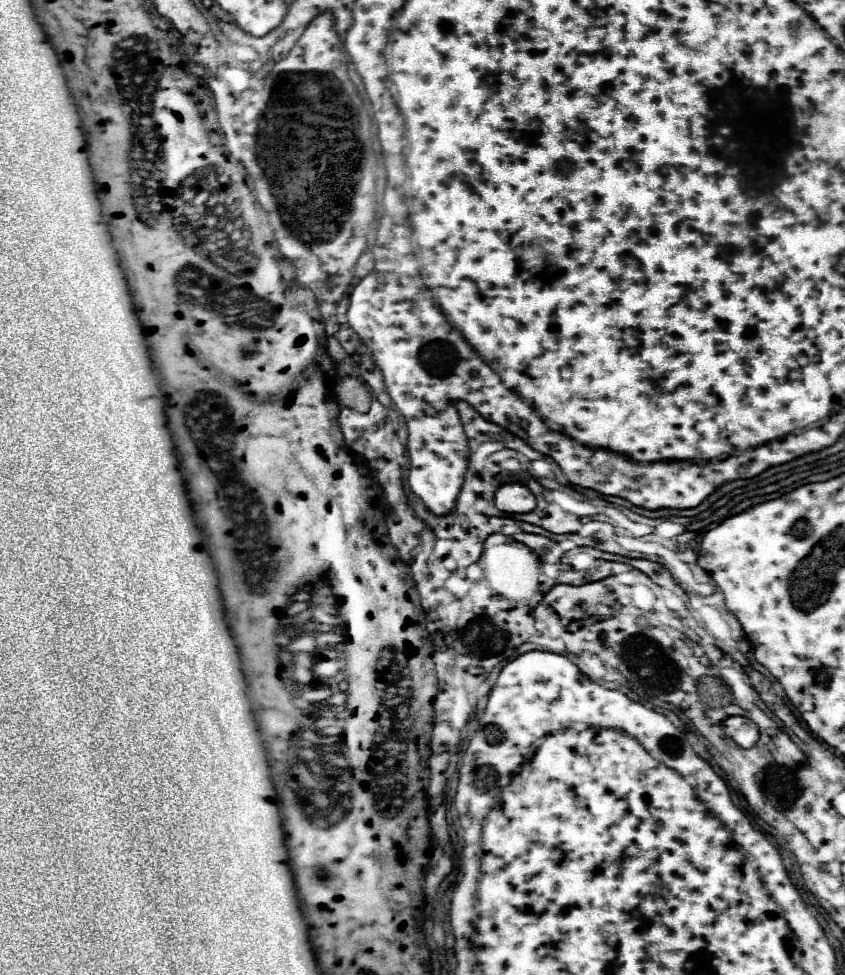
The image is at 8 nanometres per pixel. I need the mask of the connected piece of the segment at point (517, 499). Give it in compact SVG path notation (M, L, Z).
M519 482L503 484L495 492L495 506L505 514L527 514L535 508L535 496Z

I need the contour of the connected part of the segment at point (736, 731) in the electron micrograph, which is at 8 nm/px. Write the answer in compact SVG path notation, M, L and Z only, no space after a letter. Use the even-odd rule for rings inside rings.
M739 716L727 718L723 722L723 732L727 738L735 740L741 748L751 748L759 740L759 728L755 726L755 722Z

